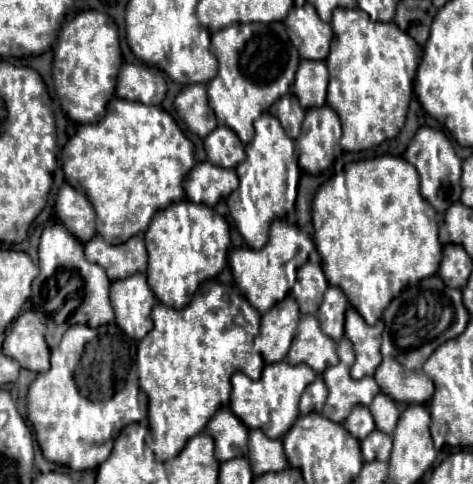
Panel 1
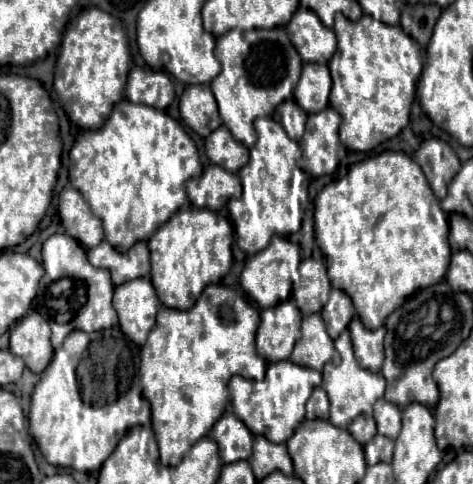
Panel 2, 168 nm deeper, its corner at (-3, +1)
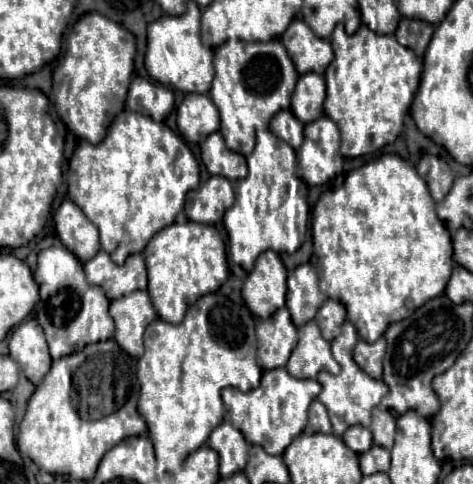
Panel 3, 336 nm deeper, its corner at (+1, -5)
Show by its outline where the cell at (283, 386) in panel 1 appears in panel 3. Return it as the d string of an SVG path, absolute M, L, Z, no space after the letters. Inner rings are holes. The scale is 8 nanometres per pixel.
M285 368L263 372L261 386L249 392L239 392L237 388L223 388L221 396L227 406L231 424L241 430L249 444L259 444L267 454L281 456L285 448L303 432L307 424L309 404L321 392L317 380L293 378Z

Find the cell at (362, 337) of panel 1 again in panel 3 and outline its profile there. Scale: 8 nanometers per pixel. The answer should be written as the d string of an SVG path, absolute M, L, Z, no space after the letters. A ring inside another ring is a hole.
M379 338L377 342L357 342L355 358L357 364L371 376L381 380L383 374L383 354L385 354L385 338Z

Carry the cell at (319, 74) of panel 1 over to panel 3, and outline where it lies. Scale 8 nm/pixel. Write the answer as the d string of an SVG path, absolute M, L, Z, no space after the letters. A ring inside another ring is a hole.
M313 72L299 76L297 88L291 98L291 110L303 124L323 116L323 100L325 100L325 78Z

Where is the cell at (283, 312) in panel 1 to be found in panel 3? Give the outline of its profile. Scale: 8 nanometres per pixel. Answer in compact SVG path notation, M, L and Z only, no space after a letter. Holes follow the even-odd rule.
M279 308L267 320L257 324L257 342L257 364L263 370L287 364L293 346L297 346L297 328L291 322L287 308Z

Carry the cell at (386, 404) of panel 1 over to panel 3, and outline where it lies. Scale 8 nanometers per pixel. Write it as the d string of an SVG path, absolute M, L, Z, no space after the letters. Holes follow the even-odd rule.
M375 408L371 414L373 414L373 420L369 430L373 434L373 442L377 446L391 450L395 440L395 416L385 408Z

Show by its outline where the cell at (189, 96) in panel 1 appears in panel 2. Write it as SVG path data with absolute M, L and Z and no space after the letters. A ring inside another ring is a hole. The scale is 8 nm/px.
M207 84L187 86L179 100L179 112L183 122L203 138L221 126L217 102Z

